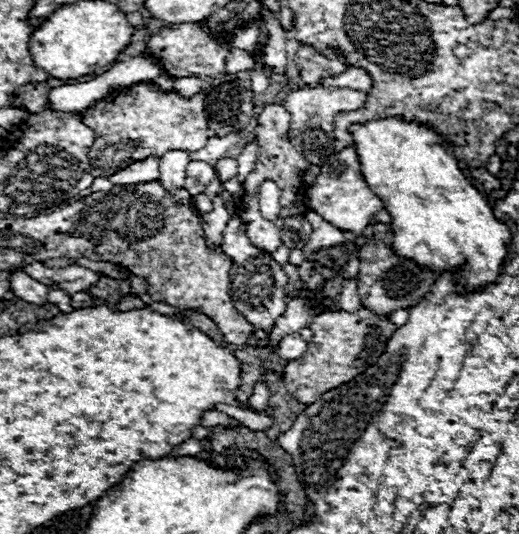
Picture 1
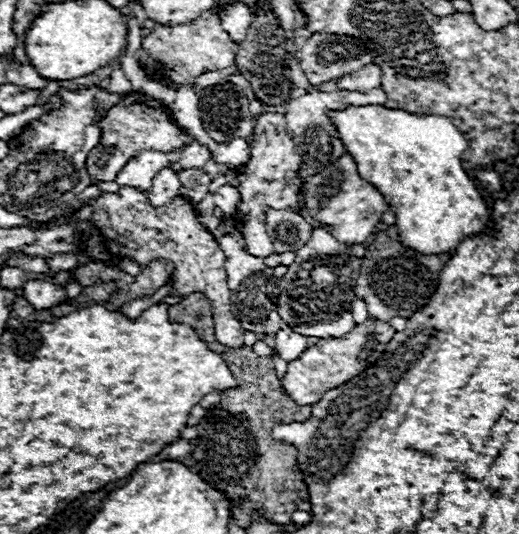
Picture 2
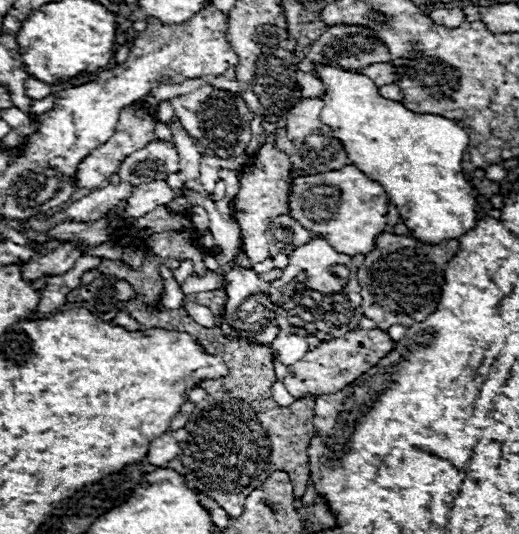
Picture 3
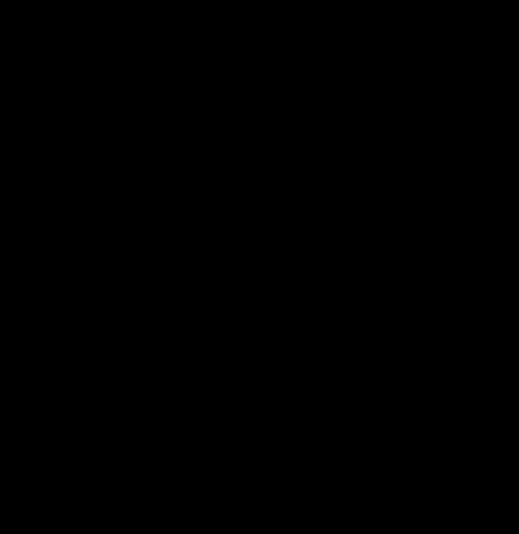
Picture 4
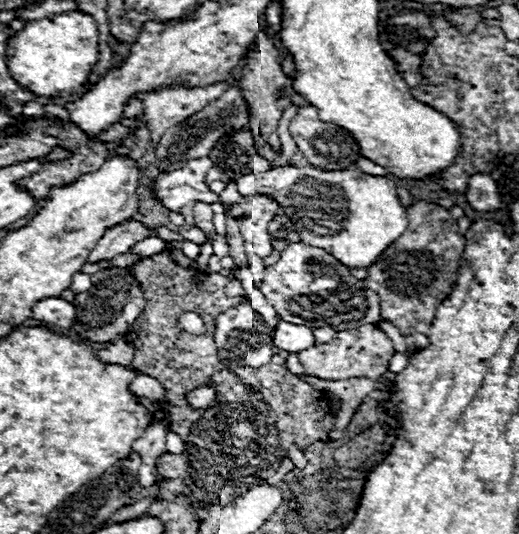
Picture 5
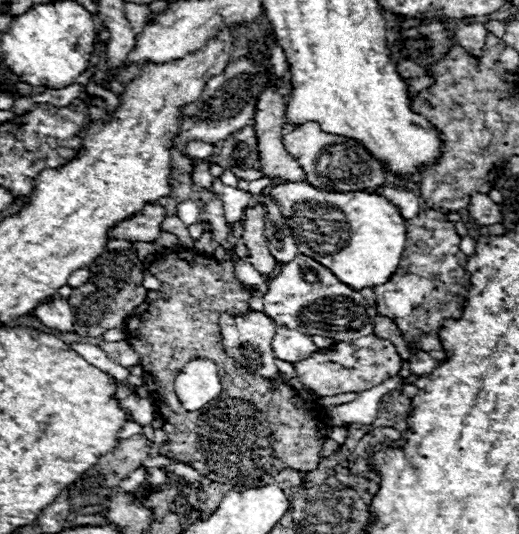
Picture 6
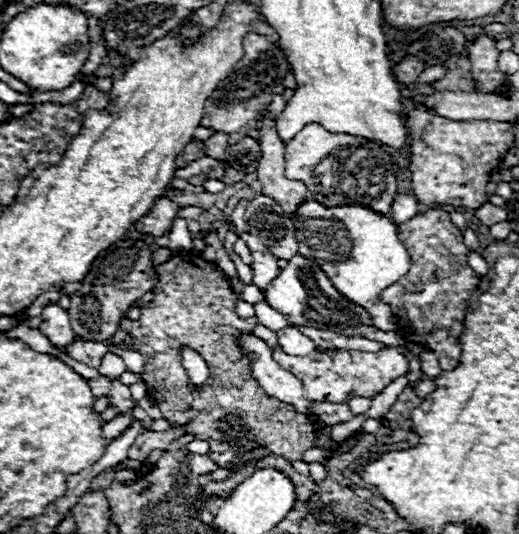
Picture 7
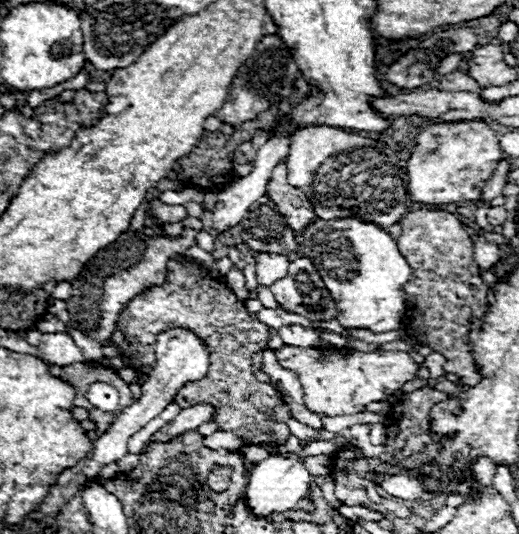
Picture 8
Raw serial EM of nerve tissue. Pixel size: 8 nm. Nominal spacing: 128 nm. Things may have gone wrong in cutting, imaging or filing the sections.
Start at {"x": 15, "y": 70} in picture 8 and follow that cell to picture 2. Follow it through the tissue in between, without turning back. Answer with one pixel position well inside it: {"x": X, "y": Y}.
{"x": 75, "y": 37}

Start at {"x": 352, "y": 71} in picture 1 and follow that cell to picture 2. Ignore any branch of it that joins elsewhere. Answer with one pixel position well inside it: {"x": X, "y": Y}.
{"x": 369, "y": 77}

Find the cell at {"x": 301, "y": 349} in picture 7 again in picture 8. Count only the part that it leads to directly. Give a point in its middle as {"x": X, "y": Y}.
{"x": 297, "y": 336}

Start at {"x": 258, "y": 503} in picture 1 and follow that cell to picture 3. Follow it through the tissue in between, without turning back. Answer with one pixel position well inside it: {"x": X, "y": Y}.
{"x": 162, "y": 516}

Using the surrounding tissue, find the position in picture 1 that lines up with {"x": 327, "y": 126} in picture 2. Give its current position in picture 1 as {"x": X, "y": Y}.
{"x": 327, "y": 126}

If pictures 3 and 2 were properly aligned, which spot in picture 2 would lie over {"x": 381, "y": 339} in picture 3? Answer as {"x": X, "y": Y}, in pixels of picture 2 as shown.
{"x": 381, "y": 339}

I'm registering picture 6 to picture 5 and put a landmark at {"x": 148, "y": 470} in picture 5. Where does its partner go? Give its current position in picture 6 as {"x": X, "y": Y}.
{"x": 149, "y": 460}

